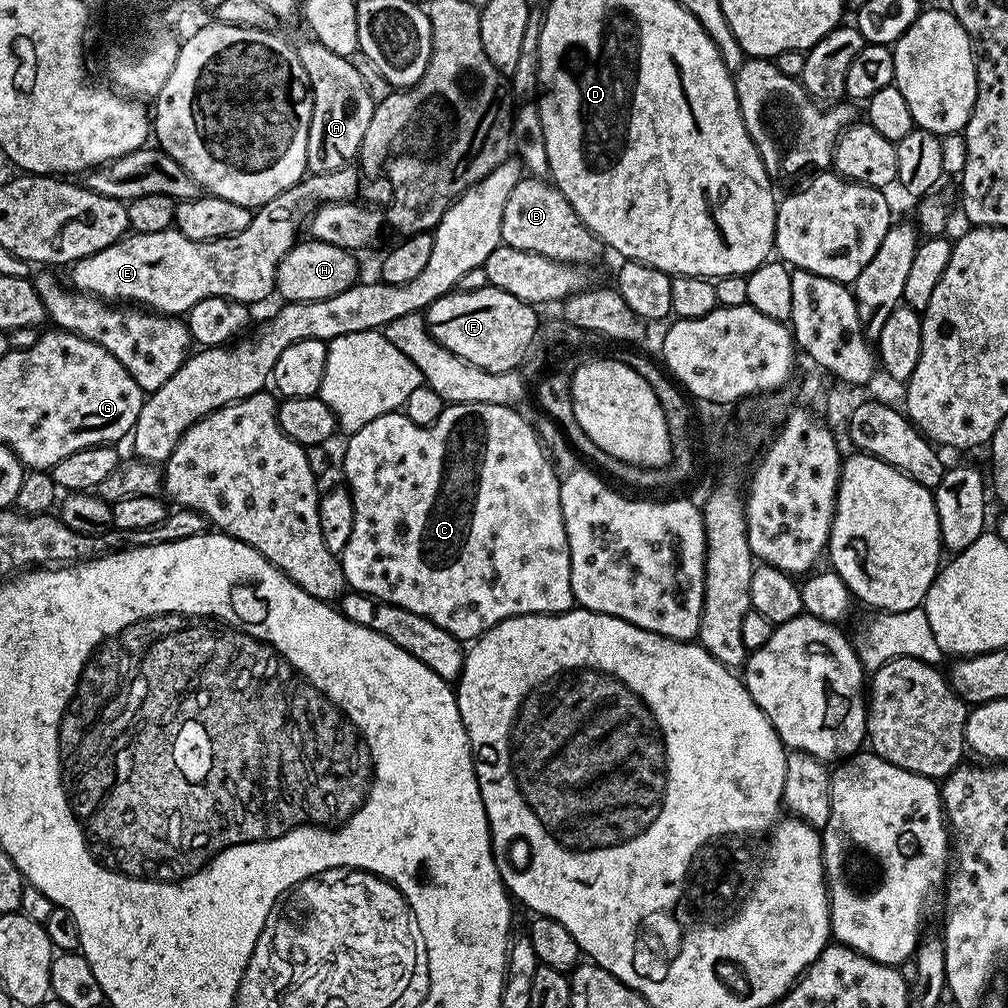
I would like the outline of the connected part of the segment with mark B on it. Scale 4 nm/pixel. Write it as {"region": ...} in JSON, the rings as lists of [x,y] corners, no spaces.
{"region":[[[531,174],[525,175],[510,193],[506,210],[502,210],[500,239],[512,248],[542,254],[563,264],[589,266],[602,251],[599,238],[584,225],[582,218],[578,218],[574,206],[570,206],[559,188],[547,179]]]}

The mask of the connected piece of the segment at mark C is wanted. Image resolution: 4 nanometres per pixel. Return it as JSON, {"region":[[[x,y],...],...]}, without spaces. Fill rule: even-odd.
{"region":[[[448,404],[433,424],[418,426],[410,422],[403,411],[397,410],[374,418],[374,422],[347,437],[343,483],[352,493],[354,530],[350,530],[350,542],[346,542],[339,557],[345,585],[351,591],[370,596],[373,600],[402,606],[402,610],[410,610],[410,614],[418,614],[434,622],[434,626],[442,626],[442,630],[454,634],[454,638],[461,642],[475,642],[494,626],[515,616],[557,616],[559,612],[572,611],[576,599],[570,586],[570,546],[562,518],[561,477],[556,476],[557,469],[545,445],[544,448],[540,445],[535,430],[518,413],[516,408],[493,404]]]}

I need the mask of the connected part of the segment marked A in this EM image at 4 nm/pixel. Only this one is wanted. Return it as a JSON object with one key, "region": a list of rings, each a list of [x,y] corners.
{"region":[[[315,38],[307,39],[295,45],[312,88],[312,121],[306,162],[309,173],[333,172],[349,167],[359,157],[360,143],[366,138],[374,101],[370,98],[370,90],[366,90],[366,82],[362,82],[362,74],[354,70],[349,57],[334,54],[334,50],[322,46]]]}

